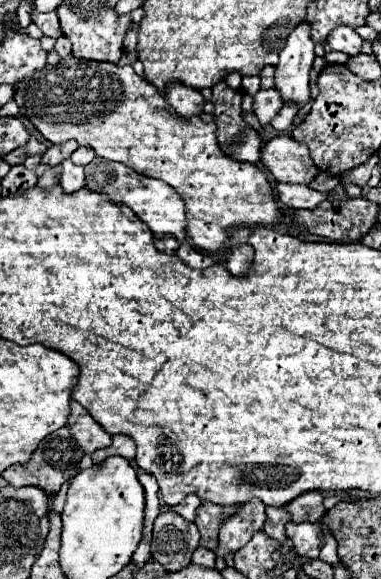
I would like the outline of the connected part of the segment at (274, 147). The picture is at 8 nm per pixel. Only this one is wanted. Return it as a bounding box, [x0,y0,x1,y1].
[261,135,319,185]

